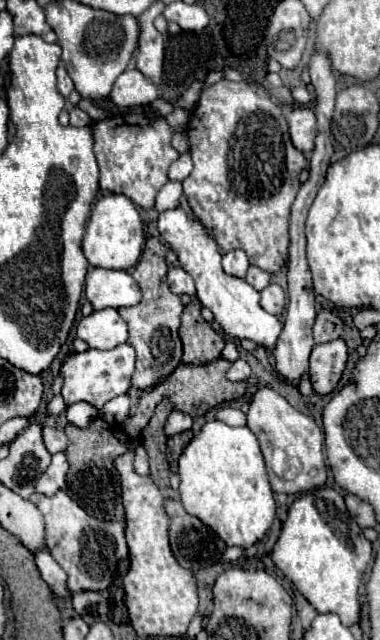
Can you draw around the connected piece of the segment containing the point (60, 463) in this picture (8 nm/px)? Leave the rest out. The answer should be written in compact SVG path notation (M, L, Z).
M57 453L57 455L53 457L49 469L41 475L41 479L39 479L39 483L37 483L35 489L37 489L39 493L47 495L47 497L55 495L59 489L66 489L67 469L69 469L69 463L67 463L65 453Z

